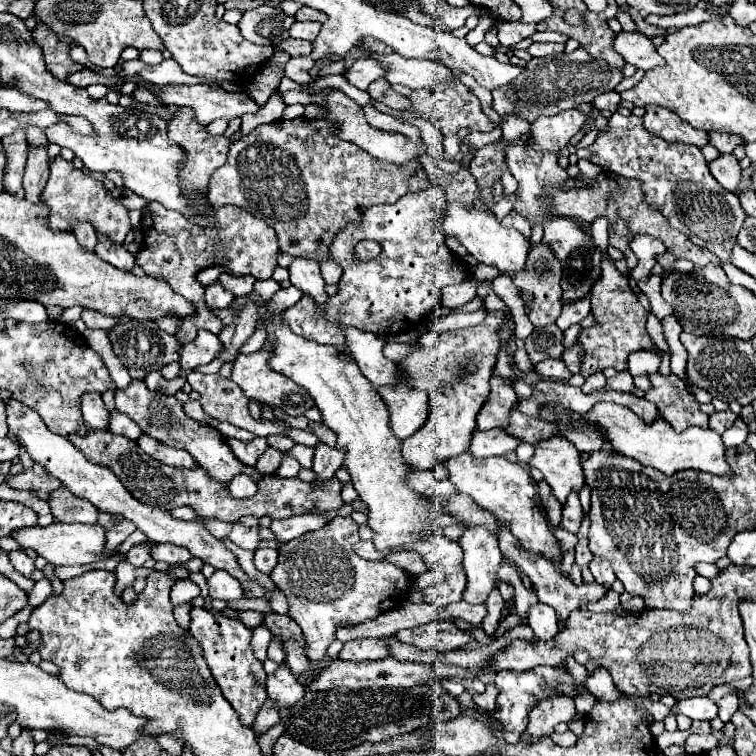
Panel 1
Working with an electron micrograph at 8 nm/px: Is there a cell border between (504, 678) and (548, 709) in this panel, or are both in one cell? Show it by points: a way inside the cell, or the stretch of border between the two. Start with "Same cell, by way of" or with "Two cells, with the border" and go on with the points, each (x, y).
Two cells, with the border (520, 741), (520, 737), (525, 733), (530, 722), (529, 714), (538, 703), (541, 703), (544, 699), (552, 698), (552, 695), (570, 695), (574, 699)

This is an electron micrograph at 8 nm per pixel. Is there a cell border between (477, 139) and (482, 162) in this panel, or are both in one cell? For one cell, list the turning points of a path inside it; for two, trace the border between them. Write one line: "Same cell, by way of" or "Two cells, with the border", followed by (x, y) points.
Two cells, with the border (477, 149), (483, 148), (483, 146), (486, 146), (491, 142), (496, 142), (497, 140), (500, 140), (502, 137)

